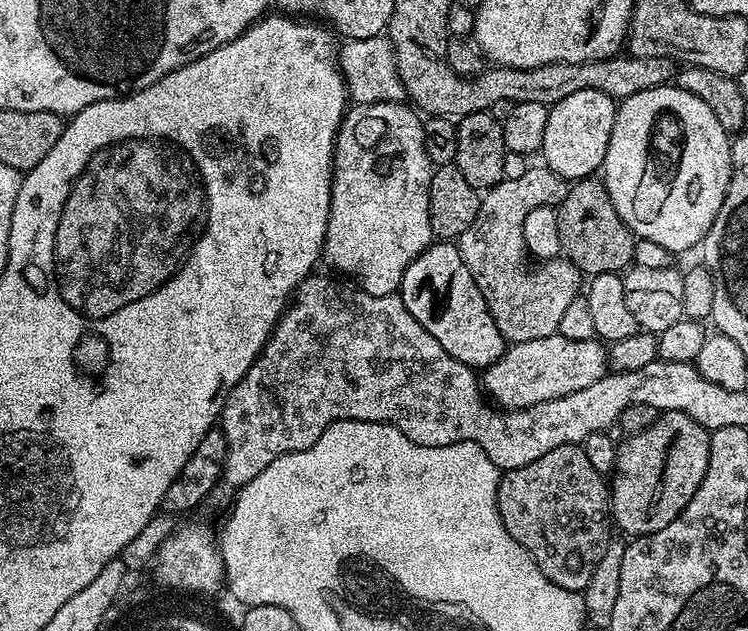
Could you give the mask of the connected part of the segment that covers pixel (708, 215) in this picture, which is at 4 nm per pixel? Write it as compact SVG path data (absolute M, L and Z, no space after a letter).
M666 83L654 90L638 90L638 94L630 94L630 98L619 101L614 118L614 130L610 130L610 146L606 146L606 158L602 169L602 179L606 190L610 194L610 202L614 202L614 210L618 210L618 218L626 222L632 235L650 242L658 242L658 246L666 246L673 254L680 254L687 248L692 248L703 241L705 234L710 230L714 218L718 218L718 210L722 210L722 202L726 198L726 190L730 186L732 177L732 140L730 133L722 130L722 122L714 118L714 110L702 102L693 92Z

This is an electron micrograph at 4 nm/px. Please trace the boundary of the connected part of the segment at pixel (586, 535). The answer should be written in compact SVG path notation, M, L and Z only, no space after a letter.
M567 444L534 458L530 466L503 473L498 510L509 534L558 586L583 593L610 539L610 484L586 458L583 447Z

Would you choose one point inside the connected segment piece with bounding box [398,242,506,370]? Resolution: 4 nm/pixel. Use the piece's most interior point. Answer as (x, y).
(436, 287)

